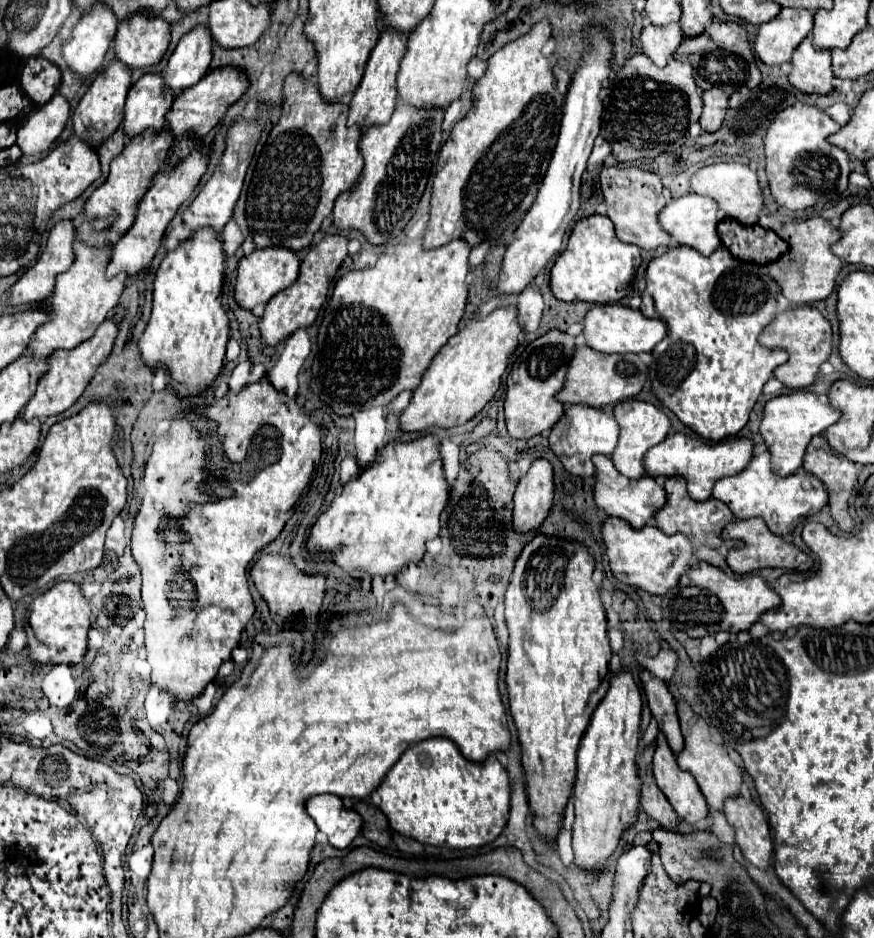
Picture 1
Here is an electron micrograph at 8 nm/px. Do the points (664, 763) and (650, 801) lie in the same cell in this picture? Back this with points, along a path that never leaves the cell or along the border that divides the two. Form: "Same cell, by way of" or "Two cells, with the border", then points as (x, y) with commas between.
Two cells, with the border (655, 742), (656, 747), (652, 760), (654, 778), (659, 789), (667, 797), (667, 801), (671, 803), (673, 809), (677, 812), (680, 821)

